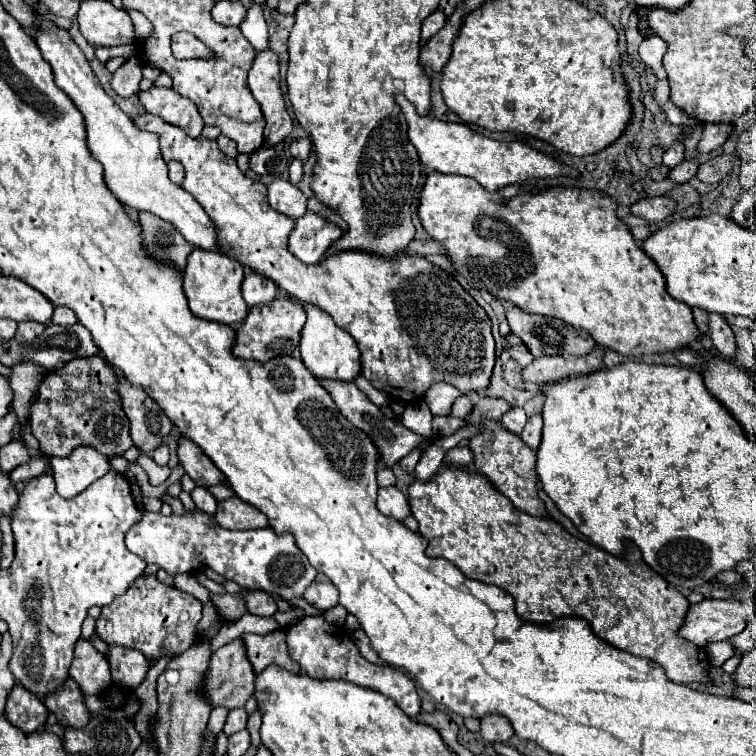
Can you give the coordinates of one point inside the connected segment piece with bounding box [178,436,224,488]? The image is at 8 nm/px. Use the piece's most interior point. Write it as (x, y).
(198, 466)

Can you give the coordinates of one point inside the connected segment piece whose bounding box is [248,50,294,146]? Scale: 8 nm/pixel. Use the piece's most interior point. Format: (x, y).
(264, 79)

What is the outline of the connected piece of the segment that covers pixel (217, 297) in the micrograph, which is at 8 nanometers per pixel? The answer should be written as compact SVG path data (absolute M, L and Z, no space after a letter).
M194 248L192 254L188 256L188 264L184 270L184 292L192 314L226 326L238 326L248 314L248 306L244 304L240 292L242 280L244 280L244 266L238 260L224 254Z

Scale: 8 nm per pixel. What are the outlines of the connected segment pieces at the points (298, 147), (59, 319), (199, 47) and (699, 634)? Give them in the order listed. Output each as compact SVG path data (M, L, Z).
M302 138L302 140L292 140L290 144L290 152L292 152L292 158L300 160L300 162L306 162L310 152L312 152L312 142L308 138Z
M57 306L54 309L52 323L58 325L72 325L77 323L76 314L66 306Z
M179 32L172 36L171 48L177 59L208 58L212 51L198 40L193 34Z
M702 600L690 606L678 636L704 648L742 632L748 616L750 606L740 600Z

